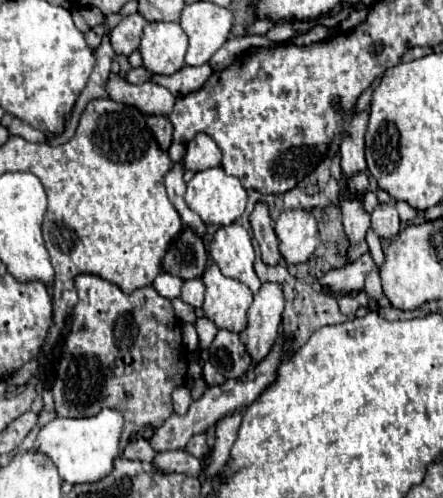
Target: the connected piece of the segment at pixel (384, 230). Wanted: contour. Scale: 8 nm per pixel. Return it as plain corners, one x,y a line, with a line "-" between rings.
378,203
372,211
372,229
382,239
394,239
400,231
400,219
394,203

